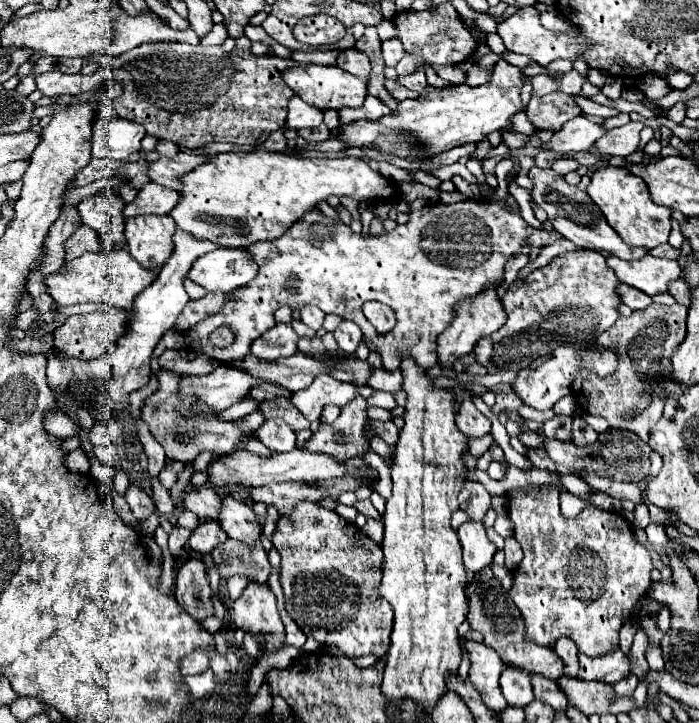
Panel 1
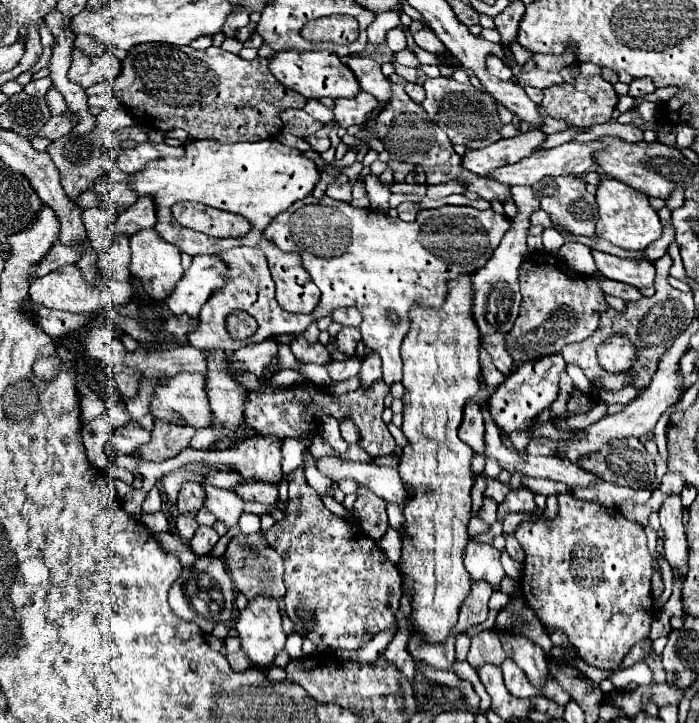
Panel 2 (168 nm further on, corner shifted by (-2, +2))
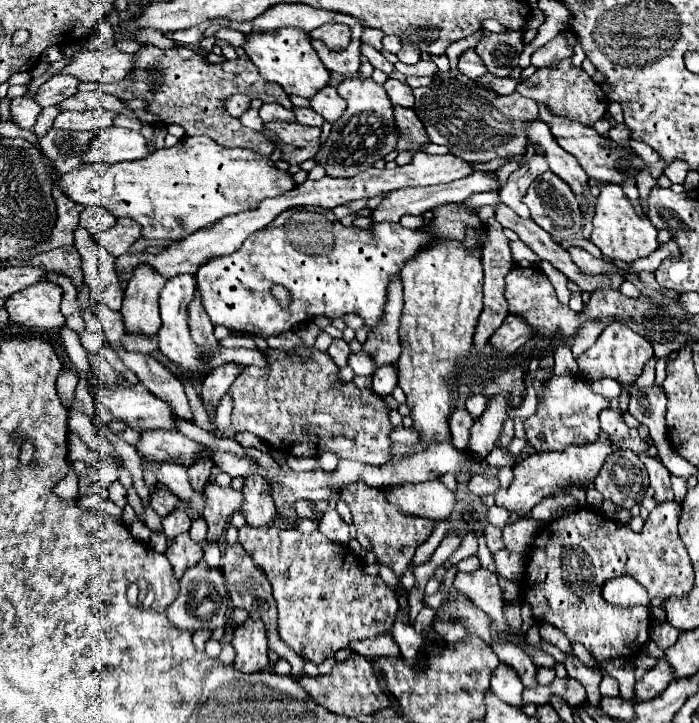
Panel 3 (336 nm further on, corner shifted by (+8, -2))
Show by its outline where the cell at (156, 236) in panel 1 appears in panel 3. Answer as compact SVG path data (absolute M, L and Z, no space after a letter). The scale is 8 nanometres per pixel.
M141 264L133 270L121 308L129 334L151 336L159 330L159 294L165 282L167 278L155 272L149 264Z

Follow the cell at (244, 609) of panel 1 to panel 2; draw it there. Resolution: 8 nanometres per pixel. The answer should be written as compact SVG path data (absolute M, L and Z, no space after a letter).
M257 596L239 614L237 634L241 648L255 666L269 666L279 650L285 648L285 632L277 600Z

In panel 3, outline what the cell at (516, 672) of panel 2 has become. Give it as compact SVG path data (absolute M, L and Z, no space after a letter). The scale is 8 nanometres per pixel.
M499 664L491 676L491 690L507 704L521 706L524 688L517 672L507 664Z

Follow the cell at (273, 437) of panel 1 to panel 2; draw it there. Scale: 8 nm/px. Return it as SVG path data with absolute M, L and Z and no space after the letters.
M261 436L261 438L253 438L253 440L247 440L243 444L239 444L237 448L225 448L225 450L196 450L192 448L186 448L182 450L177 456L167 459L163 462L147 462L142 461L139 464L139 472L143 477L143 483L141 490L129 490L129 494L123 498L123 510L127 514L131 514L133 518L139 518L141 516L141 504L143 504L143 498L145 494L155 485L159 478L167 473L185 466L189 462L201 462L210 464L223 464L237 466L237 470L249 478L249 480L257 480L257 482L265 482L265 484L273 484L273 486L279 486L281 484L281 440L275 438L275 436Z

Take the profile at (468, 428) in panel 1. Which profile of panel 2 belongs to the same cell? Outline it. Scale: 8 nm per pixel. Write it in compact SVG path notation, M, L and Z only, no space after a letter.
M467 402L463 422L459 426L459 438L465 444L469 444L477 454L483 454L485 450L483 436L485 436L485 422L481 414L481 406L477 402Z

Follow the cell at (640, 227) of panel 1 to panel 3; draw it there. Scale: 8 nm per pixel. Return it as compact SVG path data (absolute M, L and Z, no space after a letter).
M617 184L601 186L601 194L597 196L597 202L595 202L591 242L603 252L603 256L611 256L621 262L633 262L637 258L645 258L659 248L657 228L635 212L631 200L623 194L623 188Z

